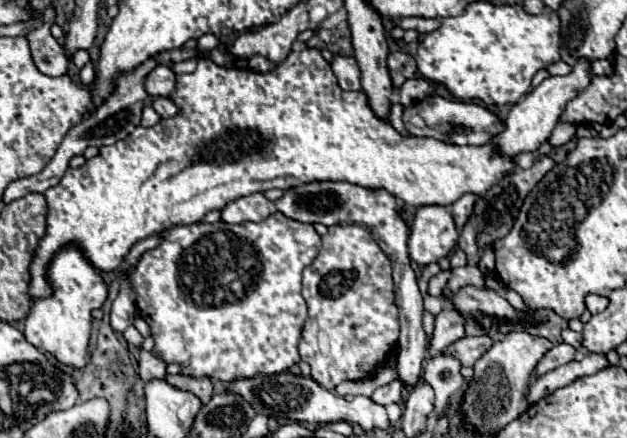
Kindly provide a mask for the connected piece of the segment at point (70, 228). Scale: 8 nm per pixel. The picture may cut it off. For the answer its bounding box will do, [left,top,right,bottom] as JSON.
[29,49,515,299]

